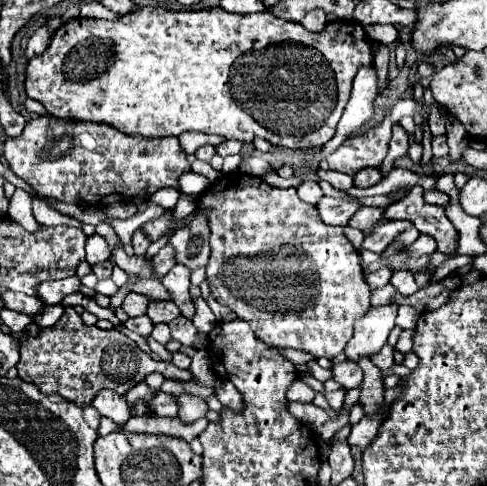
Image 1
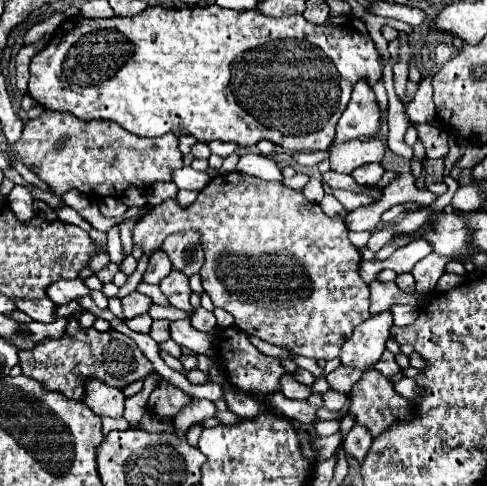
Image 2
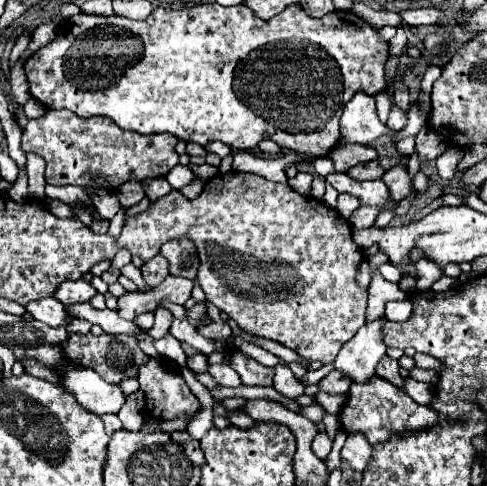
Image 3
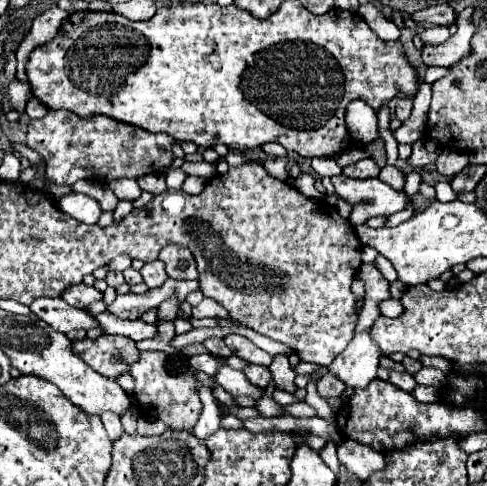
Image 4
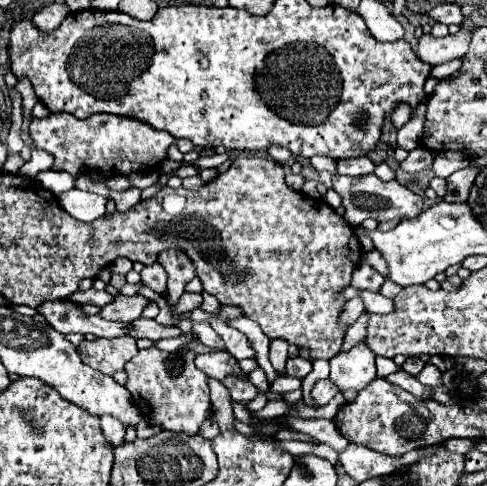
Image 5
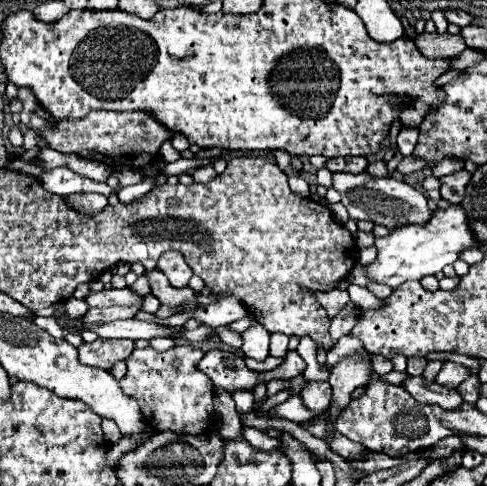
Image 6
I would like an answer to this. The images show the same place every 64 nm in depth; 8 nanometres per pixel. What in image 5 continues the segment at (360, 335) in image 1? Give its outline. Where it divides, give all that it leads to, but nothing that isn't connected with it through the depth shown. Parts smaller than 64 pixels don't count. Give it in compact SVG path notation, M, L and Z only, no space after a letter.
M364 342L356 344L348 352L340 352L330 360L330 380L340 392L350 388L364 388L376 378L376 354L366 348Z

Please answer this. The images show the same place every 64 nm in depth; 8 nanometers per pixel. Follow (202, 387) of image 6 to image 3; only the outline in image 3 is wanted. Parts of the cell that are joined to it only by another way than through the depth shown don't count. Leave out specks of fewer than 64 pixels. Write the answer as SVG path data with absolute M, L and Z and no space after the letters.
M154 358L140 368L138 380L146 392L144 414L148 418L172 420L180 414L194 416L200 408L198 398L186 386L184 378L178 372L164 372Z

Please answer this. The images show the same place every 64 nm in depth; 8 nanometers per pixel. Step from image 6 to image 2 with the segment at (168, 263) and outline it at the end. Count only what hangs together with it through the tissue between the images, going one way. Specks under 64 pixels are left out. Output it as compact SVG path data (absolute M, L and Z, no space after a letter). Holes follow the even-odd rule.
M188 230L188 232L176 232L168 236L162 244L162 250L168 252L172 264L176 270L184 272L186 276L196 274L204 266L204 248L200 234ZM156 320L156 322L152 322L152 330L150 330L152 340L156 340L158 344L166 342L168 340L168 332L170 332L168 324L170 324L168 320Z

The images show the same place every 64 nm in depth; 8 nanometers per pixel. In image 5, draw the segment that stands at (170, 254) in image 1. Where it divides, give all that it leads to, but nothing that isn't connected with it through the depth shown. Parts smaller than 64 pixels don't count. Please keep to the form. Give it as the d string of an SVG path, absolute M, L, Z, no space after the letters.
M158 262L152 266L144 266L144 270L140 274L142 274L142 284L150 286L154 292L160 294L166 290L166 272Z

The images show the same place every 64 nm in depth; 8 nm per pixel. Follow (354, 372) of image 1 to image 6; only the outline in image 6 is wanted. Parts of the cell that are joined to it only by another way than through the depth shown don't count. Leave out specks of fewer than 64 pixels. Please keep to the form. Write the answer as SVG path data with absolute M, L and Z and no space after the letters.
M308 382L302 392L300 392L300 398L304 400L306 408L308 410L314 410L314 412L324 412L330 404L330 398L332 398L332 388L328 382Z

